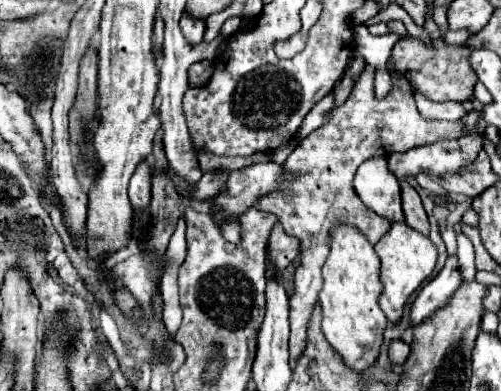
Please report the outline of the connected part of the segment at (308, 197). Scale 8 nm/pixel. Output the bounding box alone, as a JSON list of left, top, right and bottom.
[254,66,461,368]

